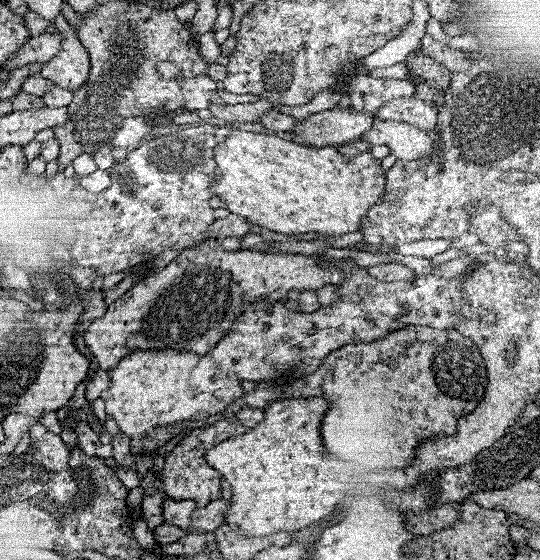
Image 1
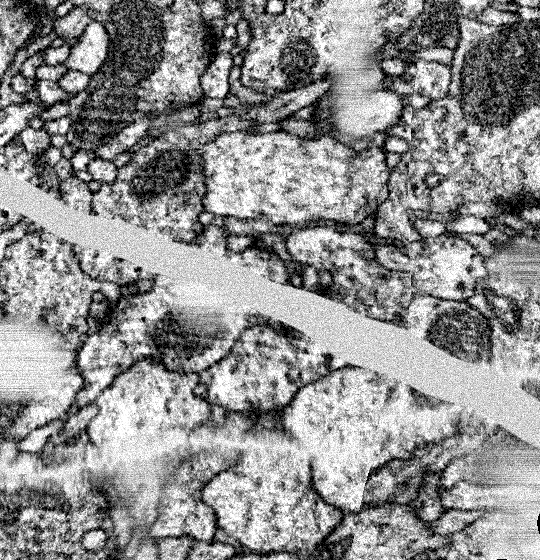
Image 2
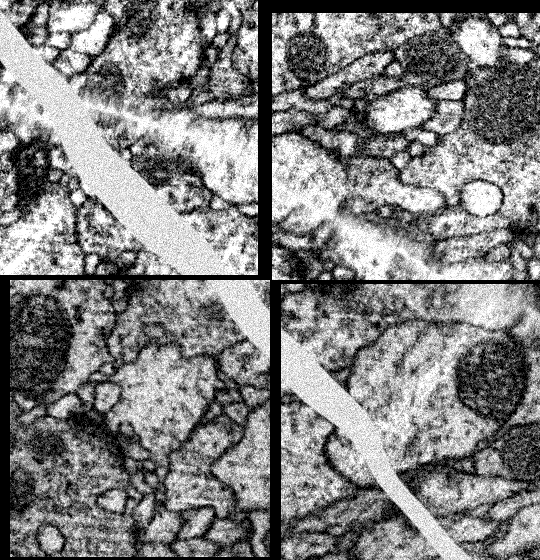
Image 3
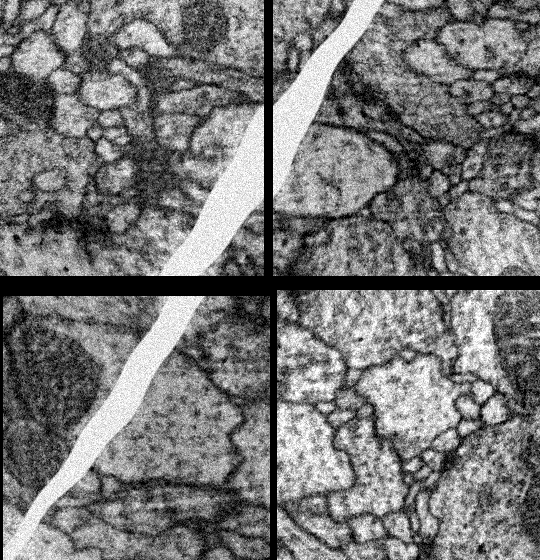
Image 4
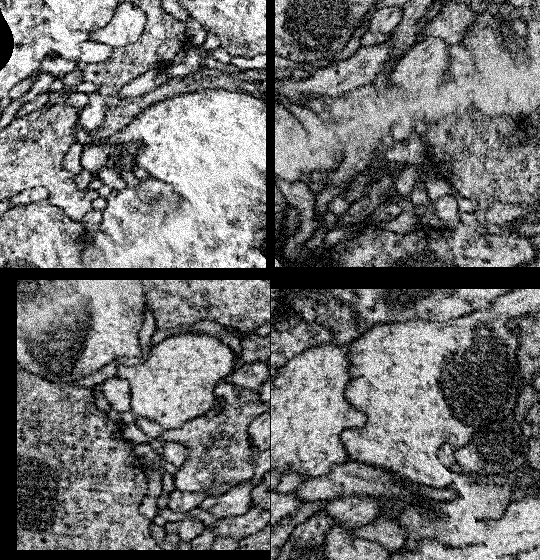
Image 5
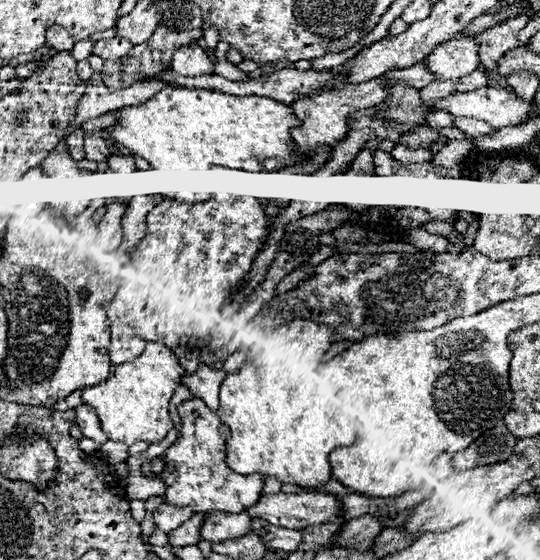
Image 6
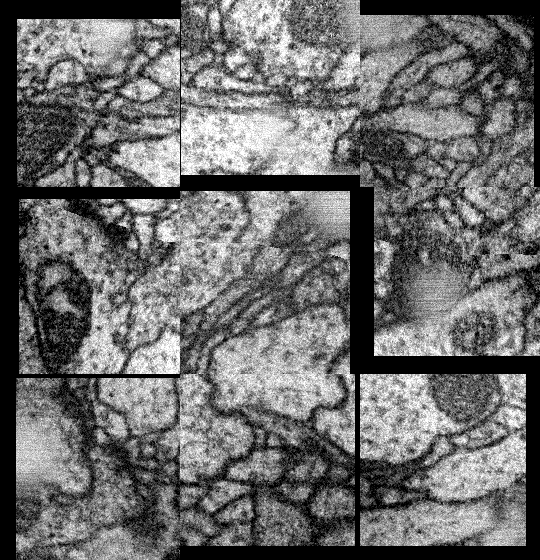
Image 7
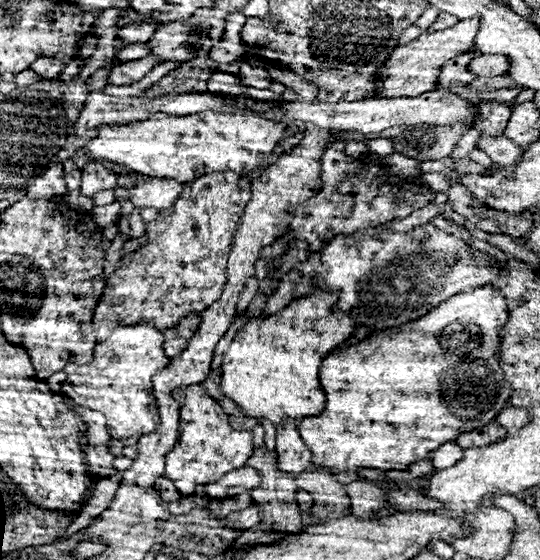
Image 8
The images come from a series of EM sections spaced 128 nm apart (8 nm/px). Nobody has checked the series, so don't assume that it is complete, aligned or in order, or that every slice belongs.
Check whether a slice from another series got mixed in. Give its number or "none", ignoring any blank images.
none

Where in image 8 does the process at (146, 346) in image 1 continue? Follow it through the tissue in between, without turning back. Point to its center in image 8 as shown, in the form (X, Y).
(183, 268)

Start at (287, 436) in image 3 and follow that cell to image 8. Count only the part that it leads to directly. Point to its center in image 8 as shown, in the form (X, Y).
(273, 369)

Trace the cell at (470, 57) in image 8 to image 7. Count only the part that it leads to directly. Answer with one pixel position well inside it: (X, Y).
(420, 92)

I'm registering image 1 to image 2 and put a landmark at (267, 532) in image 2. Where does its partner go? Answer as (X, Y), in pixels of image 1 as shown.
(278, 487)

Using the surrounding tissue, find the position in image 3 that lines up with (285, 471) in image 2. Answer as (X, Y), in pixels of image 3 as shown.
(294, 456)

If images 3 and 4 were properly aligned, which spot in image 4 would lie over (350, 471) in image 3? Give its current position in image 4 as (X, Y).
(222, 479)

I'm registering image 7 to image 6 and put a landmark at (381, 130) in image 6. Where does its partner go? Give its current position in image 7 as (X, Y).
(366, 154)

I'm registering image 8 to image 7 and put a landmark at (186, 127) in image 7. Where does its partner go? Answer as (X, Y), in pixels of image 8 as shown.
(195, 136)

